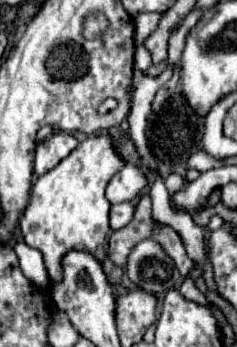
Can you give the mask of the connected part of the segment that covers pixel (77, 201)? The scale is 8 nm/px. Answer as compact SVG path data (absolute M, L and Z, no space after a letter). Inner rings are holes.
M53 133L51 137L47 137L43 143L37 145L35 173L41 177L35 181L31 189L29 205L21 217L21 231L23 241L29 247L35 247L43 253L51 281L61 279L59 263L69 249L83 249L93 253L105 241L111 229L109 227L111 203L105 197L105 189L107 181L111 181L111 177L119 173L123 165L125 159L117 153L111 135L95 135L79 143L71 133Z

